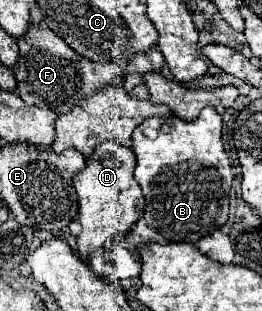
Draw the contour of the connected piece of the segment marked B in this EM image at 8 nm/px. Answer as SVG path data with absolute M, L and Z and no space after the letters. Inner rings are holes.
M204 108L194 122L182 122L176 116L144 120L132 134L132 150L136 154L134 178L146 198L144 220L150 228L170 242L196 244L200 238L220 230L226 224L232 172L230 160L222 146L222 118L214 108Z

